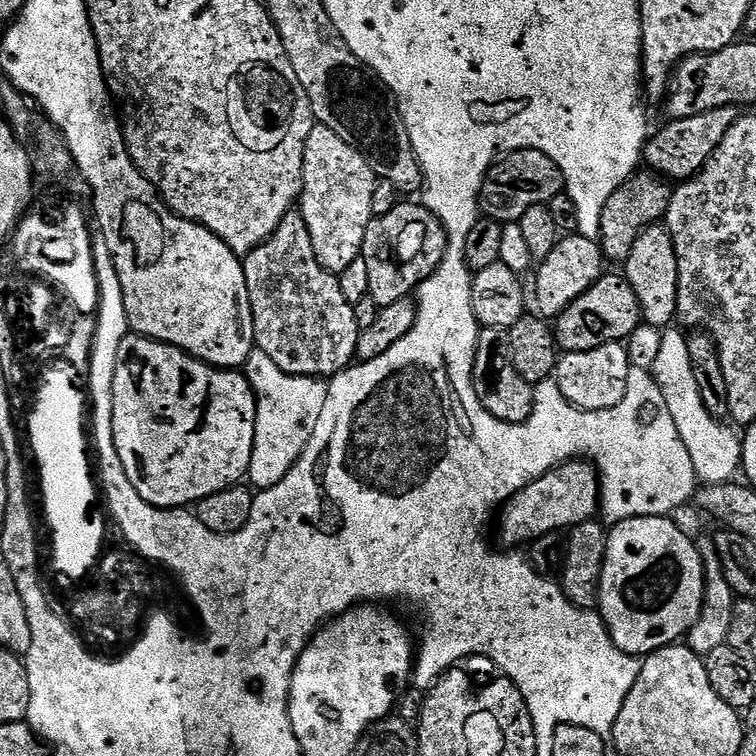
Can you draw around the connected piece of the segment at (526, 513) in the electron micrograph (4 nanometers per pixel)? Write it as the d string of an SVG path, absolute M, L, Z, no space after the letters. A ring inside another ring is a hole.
M573 458L566 464L551 468L545 476L530 482L522 490L518 490L518 494L505 500L499 509L494 532L496 528L501 542L504 543L501 545L524 546L520 544L526 543L527 540L535 542L541 536L552 536L557 534L556 532L571 530L577 524L597 515L600 492L602 496L602 480L595 467L583 459Z

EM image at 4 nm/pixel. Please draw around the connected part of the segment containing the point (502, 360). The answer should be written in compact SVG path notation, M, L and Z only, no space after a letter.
M485 328L481 331L476 343L472 381L474 382L474 390L478 394L478 402L482 402L485 410L494 414L494 418L511 424L525 424L530 418L532 407L536 404L534 402L534 388L533 385L526 382L526 378L522 378L522 374L518 374L518 370L514 370L514 358L510 354L510 342L508 341L508 332L505 329Z

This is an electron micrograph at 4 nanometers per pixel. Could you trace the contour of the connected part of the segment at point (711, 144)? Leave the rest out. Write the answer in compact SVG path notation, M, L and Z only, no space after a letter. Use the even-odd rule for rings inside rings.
M722 106L718 110L699 112L694 118L681 120L669 119L668 125L660 133L653 135L644 145L643 163L651 171L672 182L691 180L704 169L704 163L718 150L718 142L726 138L726 130L736 121L737 109L733 106Z

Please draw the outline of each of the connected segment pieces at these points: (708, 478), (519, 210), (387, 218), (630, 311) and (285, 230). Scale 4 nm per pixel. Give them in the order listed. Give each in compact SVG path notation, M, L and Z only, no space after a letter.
M676 326L669 327L661 336L664 337L656 348L650 371L666 398L666 406L670 406L674 426L678 426L678 438L682 438L682 446L686 446L686 454L690 454L690 462L694 462L697 477L704 484L729 483L735 477L732 475L742 468L741 437L735 427L706 410L706 402L702 402L702 394L698 394L698 382L694 378L688 336Z
M523 148L507 153L492 165L491 170L484 176L484 185L480 191L480 207L487 219L519 222L522 214L530 210L530 206L551 205L564 191L564 175L557 164L538 150Z
M401 202L390 214L372 219L366 230L362 259L370 274L368 294L372 296L379 309L398 302L398 298L412 296L426 278L438 270L446 254L448 232L442 222L423 203L407 204Z
M620 274L617 276L601 275L586 294L574 298L574 302L564 311L561 316L555 317L554 331L556 333L556 343L564 352L581 352L582 350L594 350L603 344L614 344L627 341L627 336L632 336L636 332L636 327L641 327L642 317L640 314L640 303L630 286L630 282Z
M299 210L282 218L278 230L270 234L266 243L260 244L242 260L246 274L246 290L250 294L250 310L254 314L256 348L270 357L286 374L331 378L344 371L356 360L356 347L360 328L355 321L355 310L342 294L339 279L327 272L314 254L310 230Z

